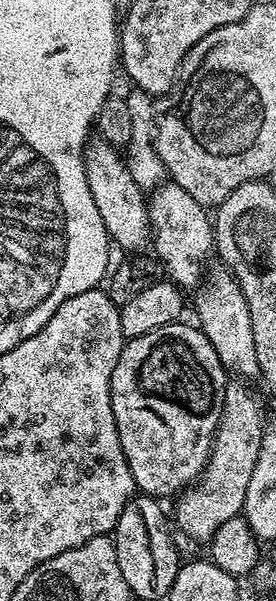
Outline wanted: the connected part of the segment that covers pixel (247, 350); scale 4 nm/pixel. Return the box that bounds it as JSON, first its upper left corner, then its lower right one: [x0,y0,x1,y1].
[195,269,258,376]

